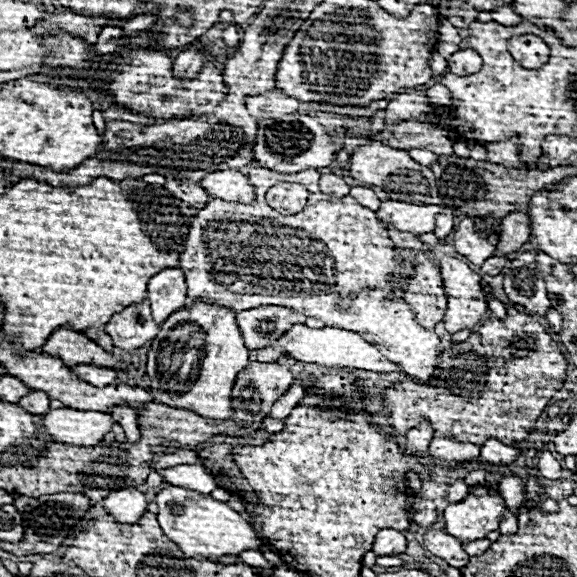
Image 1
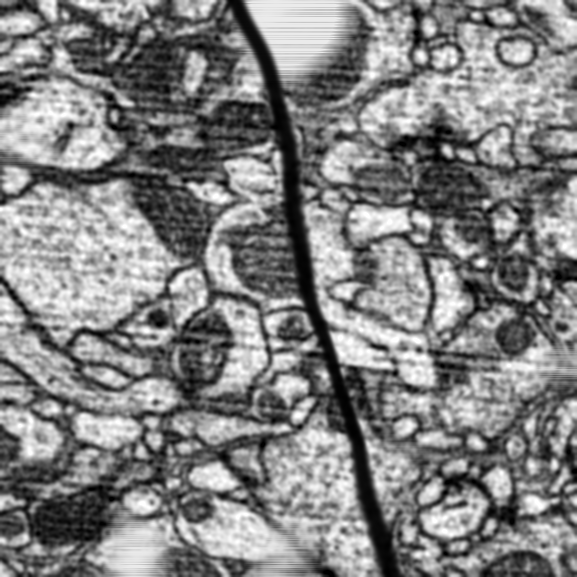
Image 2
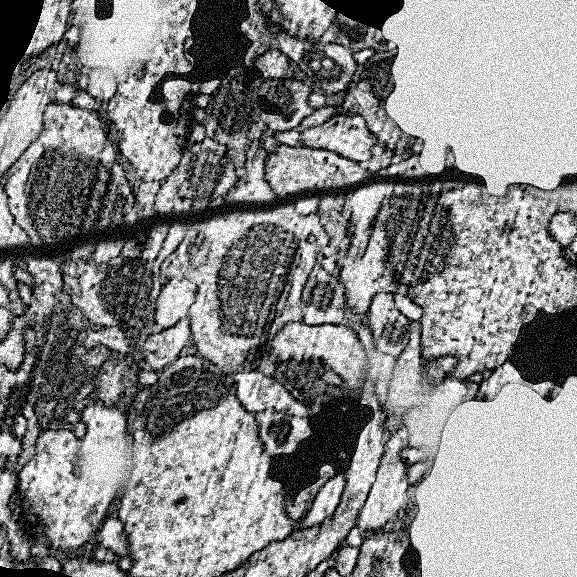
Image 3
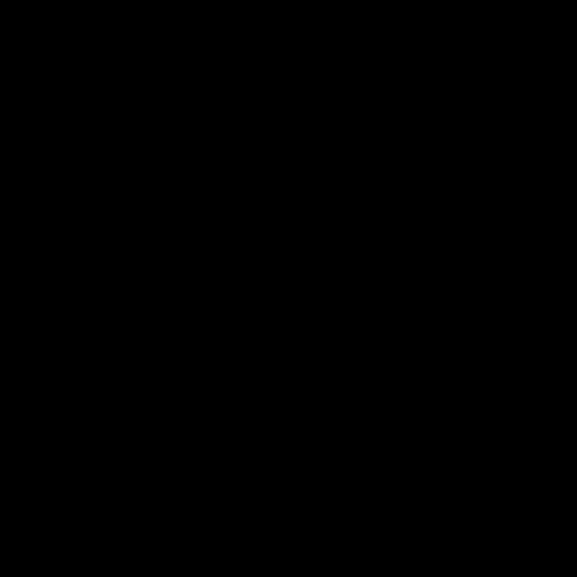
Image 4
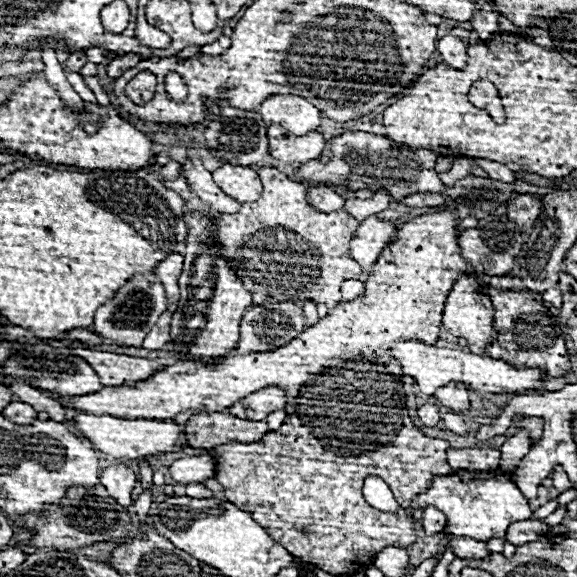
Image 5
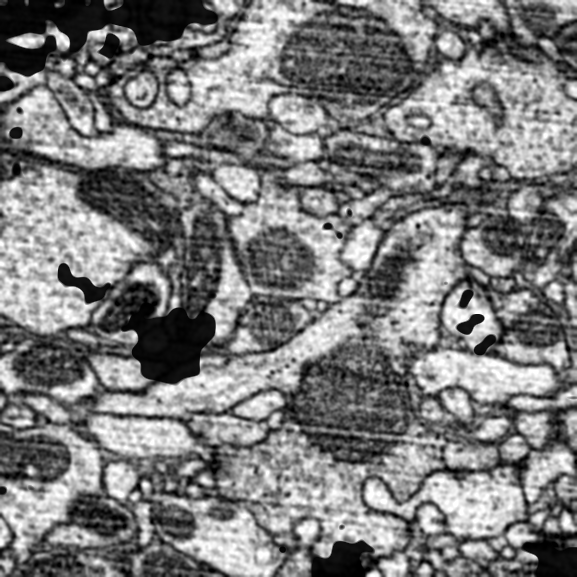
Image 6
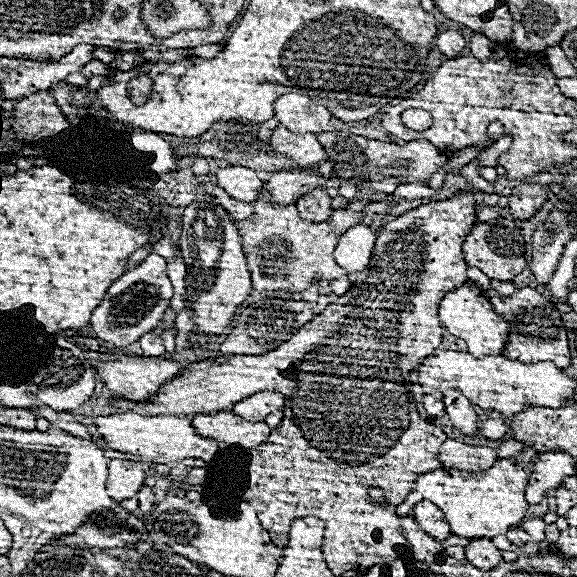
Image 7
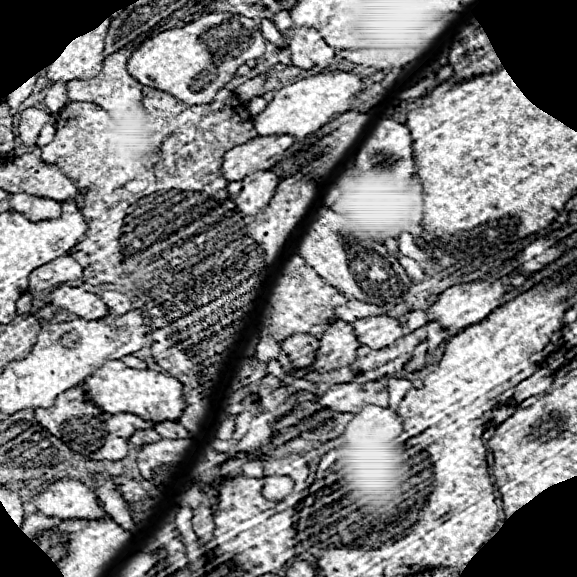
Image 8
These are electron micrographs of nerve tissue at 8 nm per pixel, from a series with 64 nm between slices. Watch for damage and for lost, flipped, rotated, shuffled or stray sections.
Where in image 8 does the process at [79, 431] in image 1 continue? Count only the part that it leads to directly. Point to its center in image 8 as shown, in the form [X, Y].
[299, 108]

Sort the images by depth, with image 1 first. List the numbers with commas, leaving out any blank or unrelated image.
1, 2, 3, 5, 6, 7, 8

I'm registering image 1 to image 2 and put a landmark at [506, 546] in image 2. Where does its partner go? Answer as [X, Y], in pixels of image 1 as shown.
[527, 547]

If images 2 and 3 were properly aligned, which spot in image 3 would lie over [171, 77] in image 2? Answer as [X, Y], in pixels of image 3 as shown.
[50, 361]

